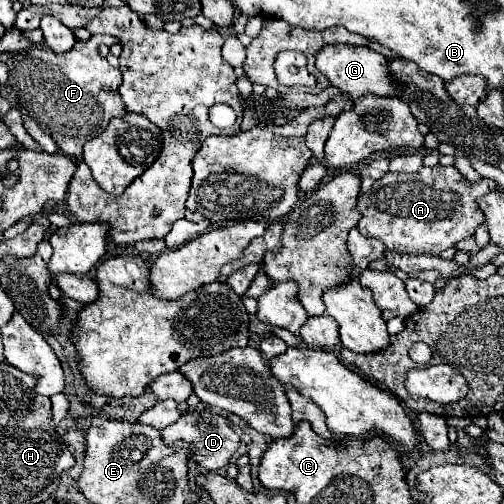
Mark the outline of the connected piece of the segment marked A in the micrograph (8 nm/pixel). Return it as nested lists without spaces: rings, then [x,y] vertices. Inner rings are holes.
[[[433,166],[421,168],[415,174],[385,174],[377,180],[369,192],[359,196],[357,210],[361,212],[361,220],[357,228],[361,234],[369,238],[381,240],[389,250],[405,252],[405,254],[439,254],[447,248],[453,248],[459,240],[475,234],[477,226],[483,224],[483,214],[477,206],[477,200],[489,192],[501,192],[501,186],[491,178],[481,178],[477,182],[467,182],[465,176],[455,166]]]

